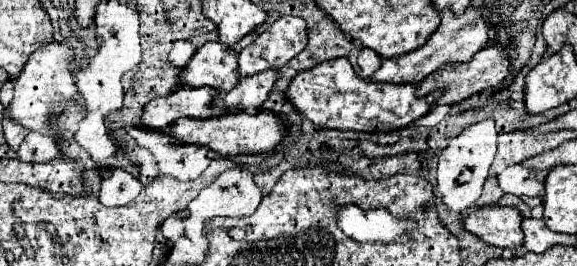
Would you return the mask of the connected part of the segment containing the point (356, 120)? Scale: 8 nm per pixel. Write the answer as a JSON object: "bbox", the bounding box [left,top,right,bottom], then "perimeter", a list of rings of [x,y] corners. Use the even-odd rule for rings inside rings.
{"bbox":[285,58,441,132],"perimeter":[[[335,58],[321,62],[309,70],[299,72],[287,92],[285,98],[311,120],[315,126],[325,130],[353,130],[353,132],[373,132],[373,130],[391,130],[403,128],[421,116],[433,106],[433,100],[441,96],[441,92],[433,92],[425,98],[415,96],[415,84],[383,84],[383,82],[367,82],[353,72],[353,66],[347,58]]]}

